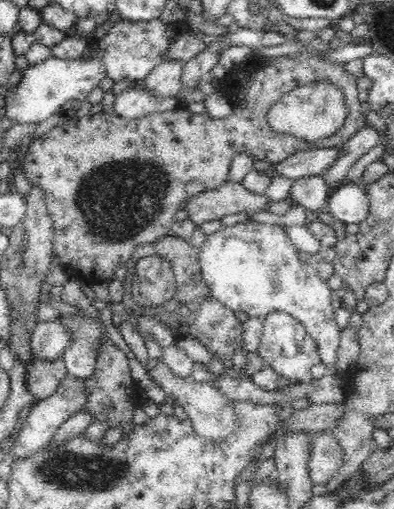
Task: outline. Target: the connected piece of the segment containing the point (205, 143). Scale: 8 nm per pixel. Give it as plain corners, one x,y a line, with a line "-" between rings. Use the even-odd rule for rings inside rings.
305,50
294,56
280,55
279,57
268,57
272,59
270,65
264,65
263,59
255,60
254,62
249,62
244,60
238,67
231,69
229,74
235,74
236,78
246,81
247,76
250,77
249,84
246,86
246,95
242,92
242,100
232,101
233,102
233,112
227,118
212,118
206,114
196,114
190,112
183,106
178,106
172,111
164,111
160,113
150,113
147,116
136,118
136,119
126,119
123,118
118,112
110,115
107,112
99,112
95,114
87,114
83,117
76,118
72,117
67,122
62,125
53,127
48,130
45,134
40,137
33,139
29,145
28,150
23,159
23,167
25,171
25,177
34,184
38,184
44,192
44,202
46,202
46,209
50,214
53,223
53,254
55,259
60,261
62,268
64,268
65,273
70,279
76,279
78,281
85,281
88,284
97,284
103,282
110,282
112,279
116,279
116,269
120,265
128,263
131,259
131,255
137,245
145,243
154,243
156,240
162,239
164,236
171,235
170,229
173,225
174,215
177,211
184,210
186,208
186,203
190,201
190,198
194,197
205,191
210,191
211,189
217,188
226,181
226,177
230,175
230,162
236,153
246,153
250,158
270,162
271,164
278,163
283,159
289,158
290,155
296,153
297,151
309,150
310,148
341,148
354,134
358,133
360,129
364,128
366,124
366,114
362,113
362,105
360,104
363,95
356,88
356,77
349,75
345,69
344,64
340,62
328,62
327,59
322,59
319,52
316,50
-
330,80
338,89
344,92
344,98
349,108
349,114
347,115
345,124
330,137
324,139
318,139
314,141
312,145
309,143
304,143
291,135
286,135
285,133
276,133
270,126
267,120
267,111
288,91
292,91
295,87
300,87
300,85
306,85
310,81
322,81

